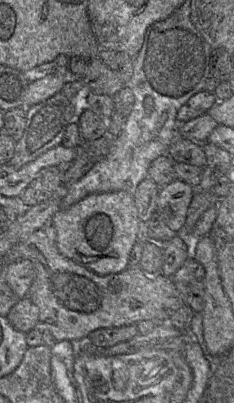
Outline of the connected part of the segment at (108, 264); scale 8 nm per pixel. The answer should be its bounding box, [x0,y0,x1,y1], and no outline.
[50,191,142,276]

